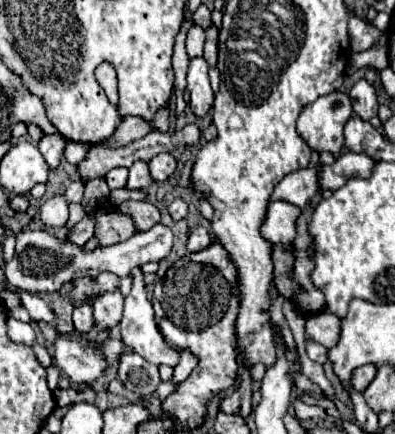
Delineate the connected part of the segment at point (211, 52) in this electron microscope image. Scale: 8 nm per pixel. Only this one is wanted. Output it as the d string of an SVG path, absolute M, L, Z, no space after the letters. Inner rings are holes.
M211 26L207 30L207 40L205 40L205 54L203 58L209 62L209 68L217 66L217 28Z

